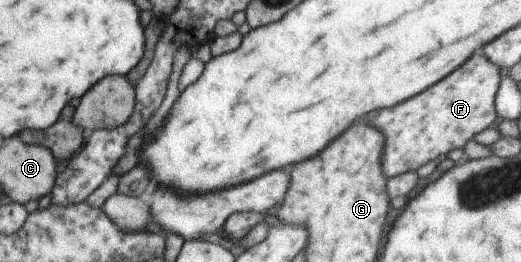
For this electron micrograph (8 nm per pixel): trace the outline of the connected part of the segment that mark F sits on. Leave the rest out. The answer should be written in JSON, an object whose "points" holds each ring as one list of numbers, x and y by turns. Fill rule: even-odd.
{"points":[[477,51,457,71,413,99,391,109,369,113,369,123,381,129,386,139,382,168,388,179,416,171,432,159,463,148,480,131,487,129,498,116,495,96,504,72,484,53]]}

